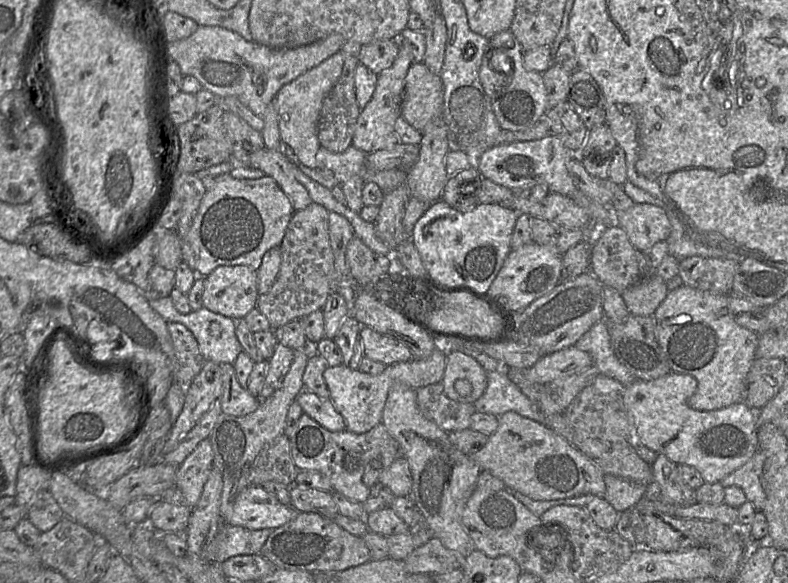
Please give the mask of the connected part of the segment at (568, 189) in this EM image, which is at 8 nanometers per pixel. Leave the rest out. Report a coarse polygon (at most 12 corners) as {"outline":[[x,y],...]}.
{"outline":[[558,137],[488,147],[483,178],[514,191],[546,183],[570,198],[578,190]]}

